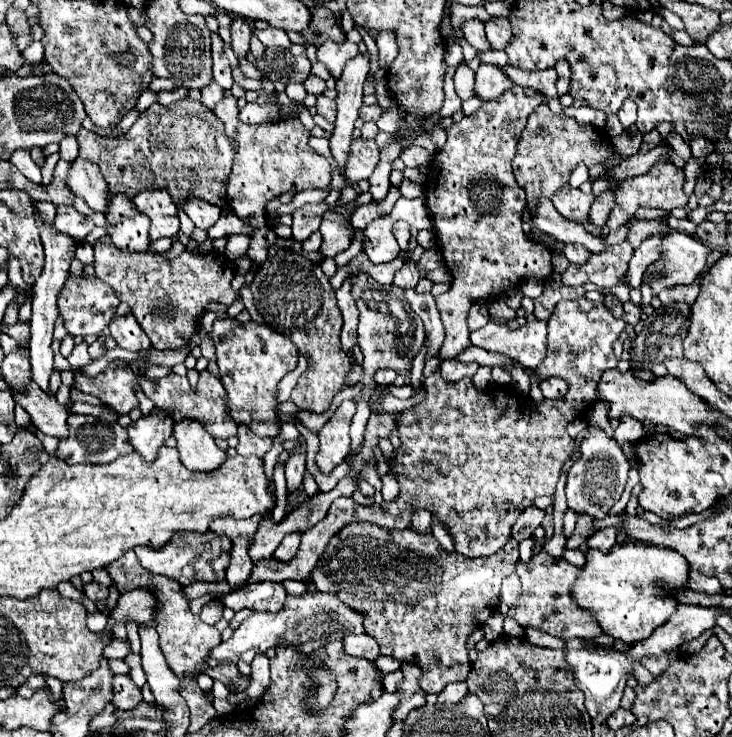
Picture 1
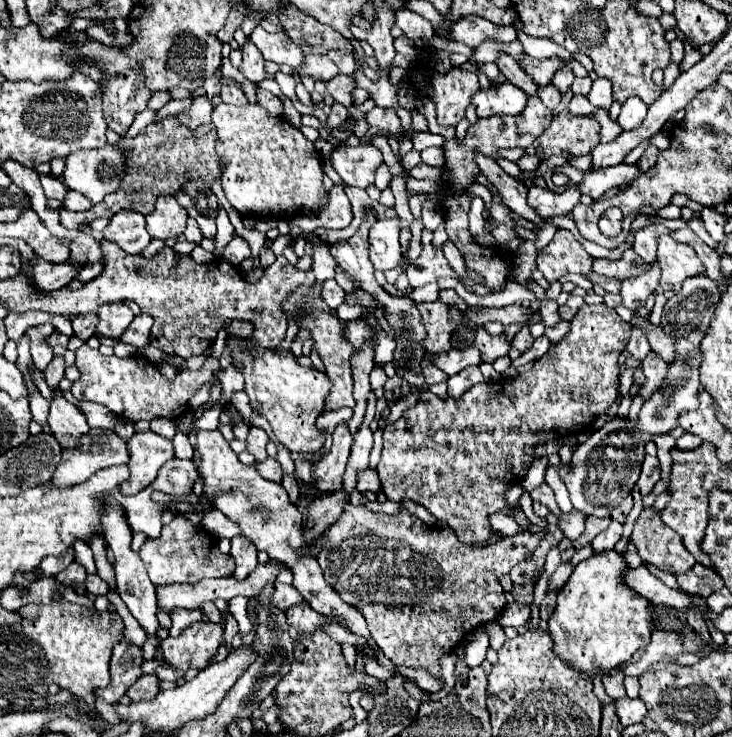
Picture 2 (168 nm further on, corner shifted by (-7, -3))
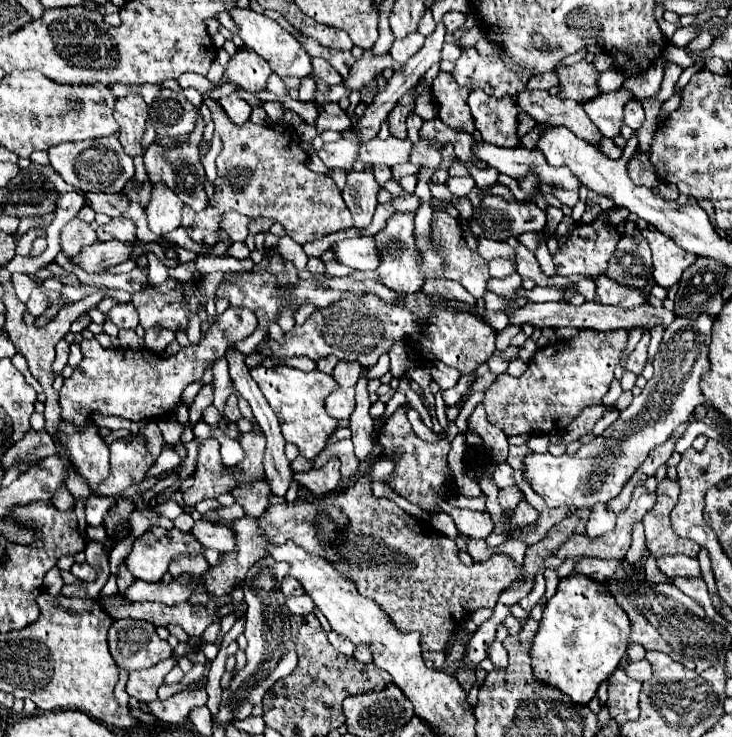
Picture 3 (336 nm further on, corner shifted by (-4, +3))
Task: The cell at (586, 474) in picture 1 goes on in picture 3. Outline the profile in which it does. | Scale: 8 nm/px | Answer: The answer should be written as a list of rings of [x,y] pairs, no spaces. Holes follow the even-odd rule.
[[[702,311],[698,317],[676,317],[666,327],[654,359],[654,377],[604,435],[582,445],[574,455],[566,453],[554,457],[550,453],[530,453],[524,457],[524,475],[548,507],[564,505],[568,509],[578,509],[608,503],[618,497],[636,469],[646,461],[650,449],[666,443],[680,423],[690,421],[692,411],[704,403],[700,381],[710,371],[708,347],[714,321],[716,317]]]

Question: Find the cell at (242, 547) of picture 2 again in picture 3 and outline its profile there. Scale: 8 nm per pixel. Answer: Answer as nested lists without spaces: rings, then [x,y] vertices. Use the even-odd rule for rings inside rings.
[[[202,517],[190,531],[204,547],[216,549],[220,553],[226,553],[226,549],[234,549],[234,533],[230,533],[230,529],[226,529],[226,525],[222,523],[212,523]]]

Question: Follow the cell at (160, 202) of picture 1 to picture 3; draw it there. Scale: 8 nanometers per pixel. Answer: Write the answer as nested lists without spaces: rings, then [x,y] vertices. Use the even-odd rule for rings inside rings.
[[[156,183],[152,185],[152,193],[150,193],[150,201],[146,205],[146,213],[148,213],[148,225],[156,235],[166,235],[174,229],[180,227],[182,221],[182,201],[180,197],[170,191],[166,185]]]

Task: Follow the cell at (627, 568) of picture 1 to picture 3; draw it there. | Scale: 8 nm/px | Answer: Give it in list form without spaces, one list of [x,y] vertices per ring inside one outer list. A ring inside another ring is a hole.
[[[566,577],[558,583],[556,595],[546,603],[538,633],[534,637],[530,657],[532,657],[532,671],[536,681],[560,689],[564,695],[570,697],[576,705],[588,705],[600,683],[610,677],[610,673],[618,667],[620,659],[628,649],[628,635],[630,635],[630,621],[618,605],[614,605],[614,597],[602,589],[598,581],[590,581],[586,577]]]

